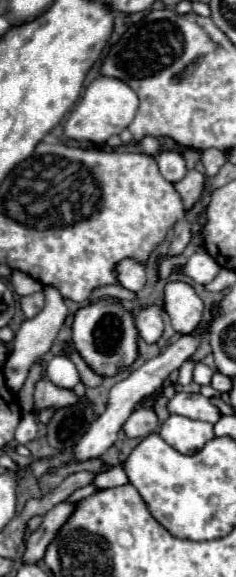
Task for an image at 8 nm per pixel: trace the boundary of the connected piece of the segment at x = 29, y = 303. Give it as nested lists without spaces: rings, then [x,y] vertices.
[[[36,292],[36,294],[24,296],[20,300],[20,306],[22,306],[26,318],[34,318],[42,310],[42,306],[44,306],[44,294],[42,292]]]

